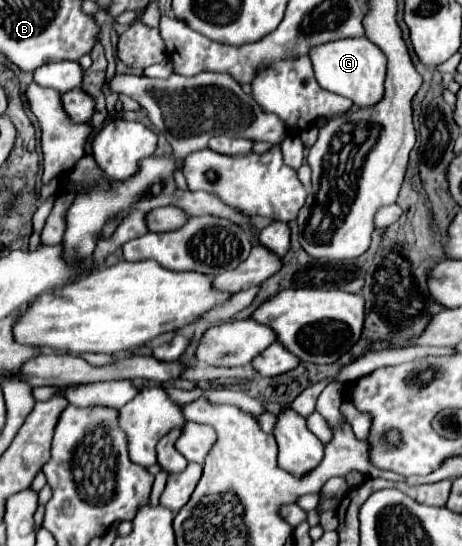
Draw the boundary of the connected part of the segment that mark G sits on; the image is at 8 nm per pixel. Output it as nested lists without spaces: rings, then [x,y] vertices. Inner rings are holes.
[[[368,37],[330,41],[330,43],[324,43],[322,47],[314,47],[314,51],[310,51],[308,57],[312,61],[314,75],[320,87],[348,97],[350,101],[354,101],[356,107],[370,107],[378,103],[378,99],[382,99],[386,57]]]

